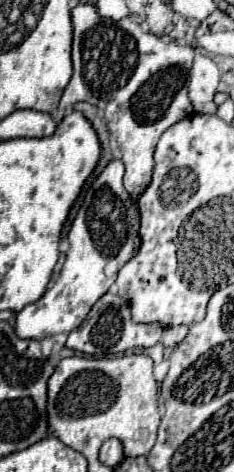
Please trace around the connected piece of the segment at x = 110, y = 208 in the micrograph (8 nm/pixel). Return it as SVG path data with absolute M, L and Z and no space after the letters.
M112 159L96 177L96 181L92 181L68 231L70 249L66 253L60 277L52 289L48 289L38 301L30 303L16 315L16 335L20 339L40 341L48 335L70 333L76 329L86 319L92 305L116 281L118 271L138 253L140 215L136 203L124 189L122 177L124 163L120 159Z

